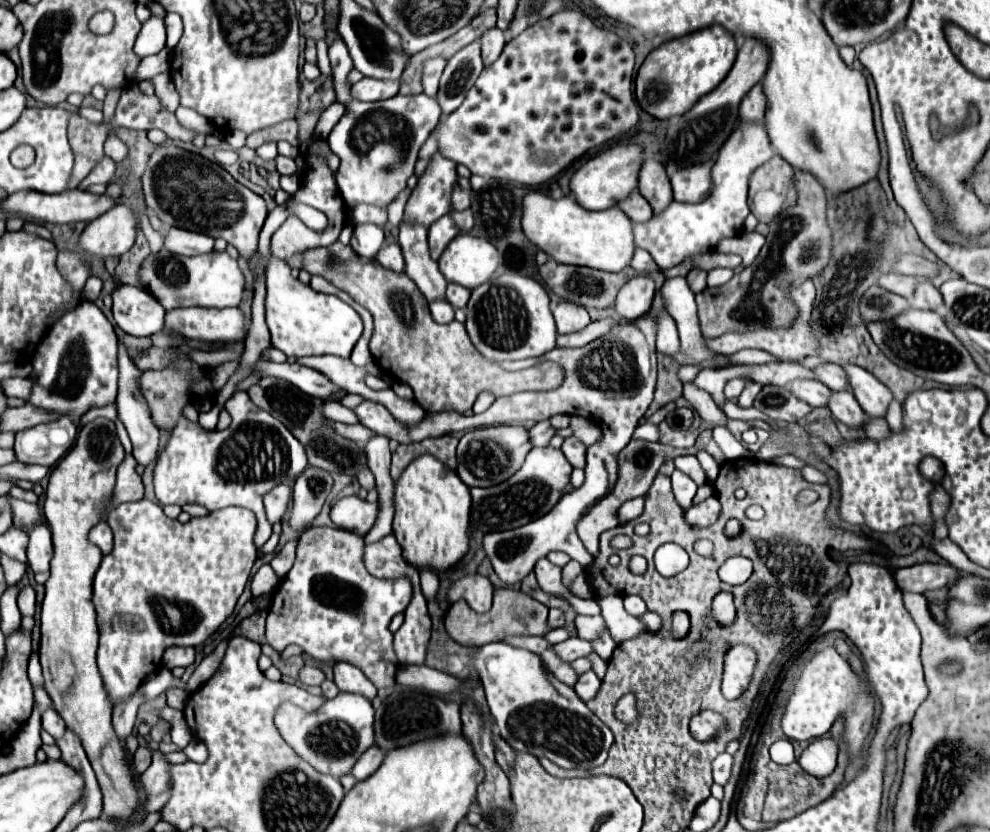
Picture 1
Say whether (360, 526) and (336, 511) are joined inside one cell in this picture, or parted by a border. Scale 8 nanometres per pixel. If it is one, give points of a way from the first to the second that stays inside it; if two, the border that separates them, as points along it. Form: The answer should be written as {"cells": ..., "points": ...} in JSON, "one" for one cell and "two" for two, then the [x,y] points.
{"cells":"one","points":[[349,519]]}

